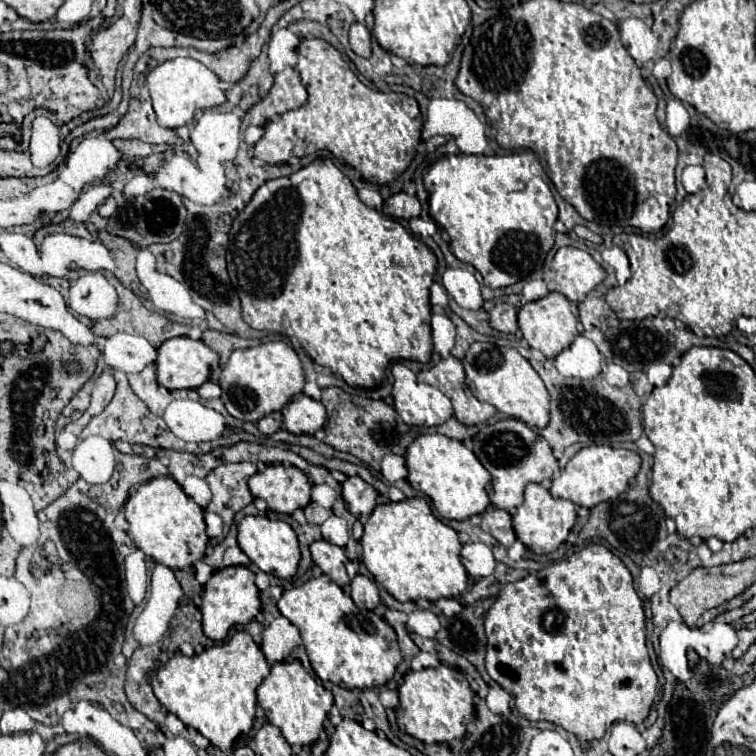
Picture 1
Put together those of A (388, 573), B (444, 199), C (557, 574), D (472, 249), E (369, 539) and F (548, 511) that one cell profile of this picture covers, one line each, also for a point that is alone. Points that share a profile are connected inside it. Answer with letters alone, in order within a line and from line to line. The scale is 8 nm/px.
A E
B D
C
F

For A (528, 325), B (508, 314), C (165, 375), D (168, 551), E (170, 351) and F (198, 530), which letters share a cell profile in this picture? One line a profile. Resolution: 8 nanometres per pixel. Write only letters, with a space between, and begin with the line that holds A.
A
B
C E
D F

